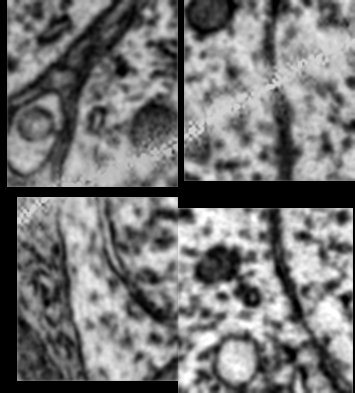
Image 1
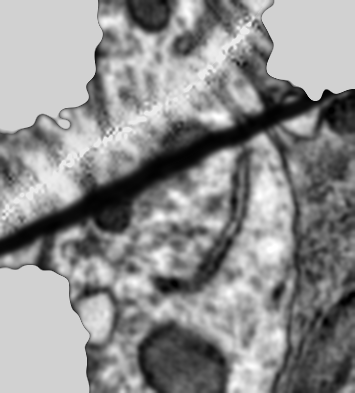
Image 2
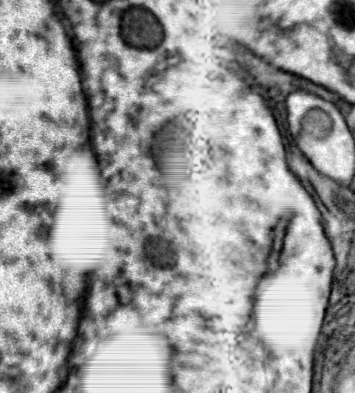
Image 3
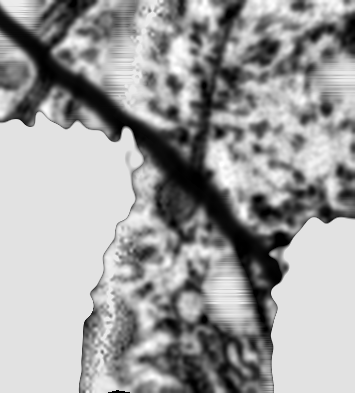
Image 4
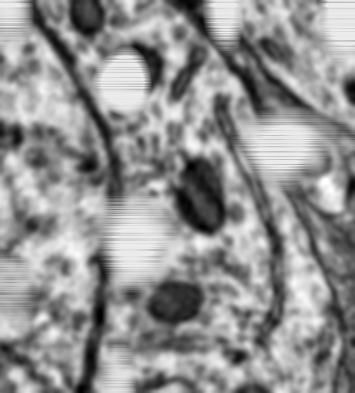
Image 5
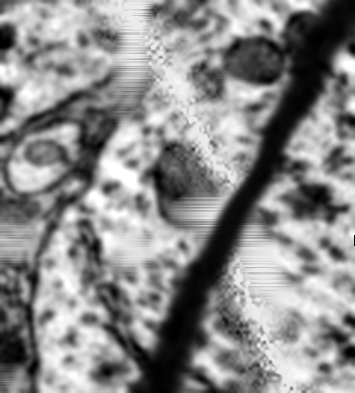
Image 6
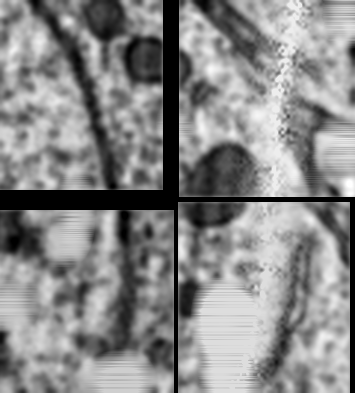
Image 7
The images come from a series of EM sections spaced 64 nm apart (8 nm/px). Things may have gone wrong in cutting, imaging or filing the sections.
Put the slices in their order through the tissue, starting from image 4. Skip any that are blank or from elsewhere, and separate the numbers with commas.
4, 5, 2, 1, 7, 3, 6

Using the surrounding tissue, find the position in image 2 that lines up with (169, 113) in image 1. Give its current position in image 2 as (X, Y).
(174, 130)

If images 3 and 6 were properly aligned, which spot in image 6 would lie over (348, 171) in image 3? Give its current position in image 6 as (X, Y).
(16, 188)

